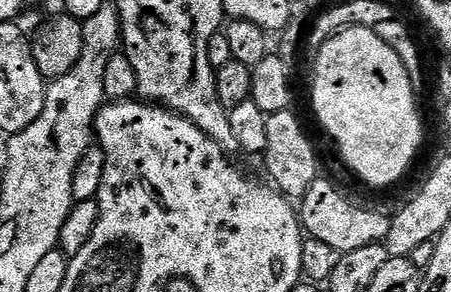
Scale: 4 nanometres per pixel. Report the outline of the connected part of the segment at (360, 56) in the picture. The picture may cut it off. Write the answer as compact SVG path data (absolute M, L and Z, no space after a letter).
M351 26L329 38L316 51L317 63L313 66L313 110L321 126L333 137L341 149L345 162L369 186L393 186L409 170L409 165L421 150L425 130L421 127L421 114L417 111L418 95L403 68L403 60L395 56L383 40L379 40L376 29L368 26Z

